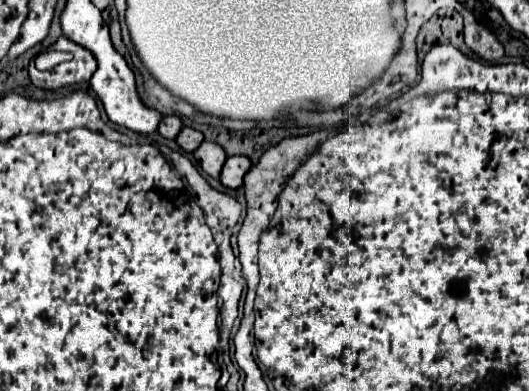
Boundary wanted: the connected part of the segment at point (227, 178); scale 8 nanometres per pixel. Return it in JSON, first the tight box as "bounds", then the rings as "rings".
{"bounds":[220,155,252,189],"rings":[[[234,155],[234,157],[228,157],[226,163],[224,163],[224,169],[220,171],[220,183],[224,187],[230,187],[230,189],[236,189],[242,185],[242,179],[244,175],[248,173],[248,169],[252,167],[250,159],[244,157],[244,155]]]}

